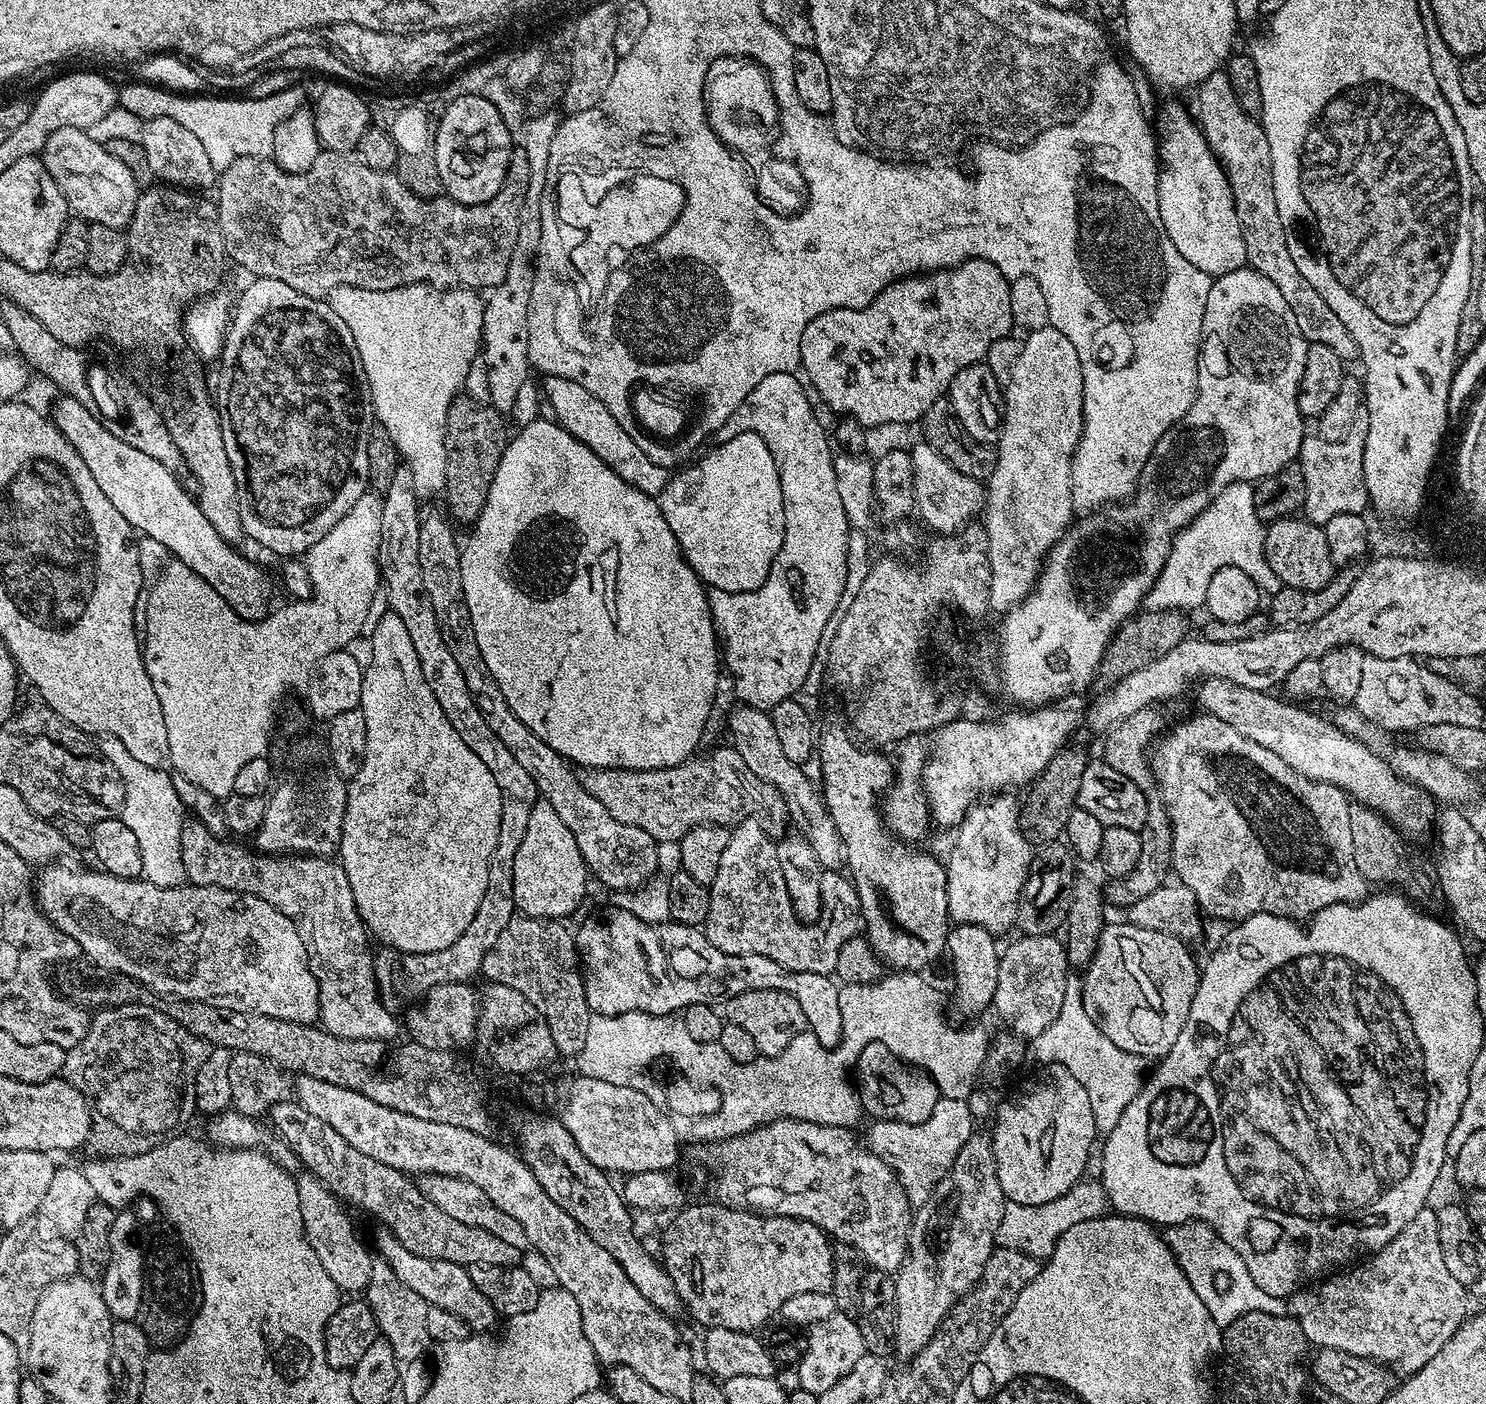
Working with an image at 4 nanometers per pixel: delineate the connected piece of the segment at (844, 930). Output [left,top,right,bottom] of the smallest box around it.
[702,818,864,976]

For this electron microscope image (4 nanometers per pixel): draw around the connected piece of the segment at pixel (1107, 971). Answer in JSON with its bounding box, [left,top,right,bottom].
[1078,922,1200,1058]

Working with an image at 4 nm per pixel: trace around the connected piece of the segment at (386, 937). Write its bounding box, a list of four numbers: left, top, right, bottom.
[338,636,502,954]

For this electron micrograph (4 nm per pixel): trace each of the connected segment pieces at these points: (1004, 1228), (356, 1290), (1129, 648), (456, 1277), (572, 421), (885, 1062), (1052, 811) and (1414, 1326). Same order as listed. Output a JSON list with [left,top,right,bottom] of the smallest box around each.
[[996,1178,1109,1262],[295,1174,373,1294],[1095,610,1189,690],[375,1226,498,1334],[542,376,638,484],[854,1042,941,1122],[1020,746,1090,846],[1287,1206,1469,1374]]

